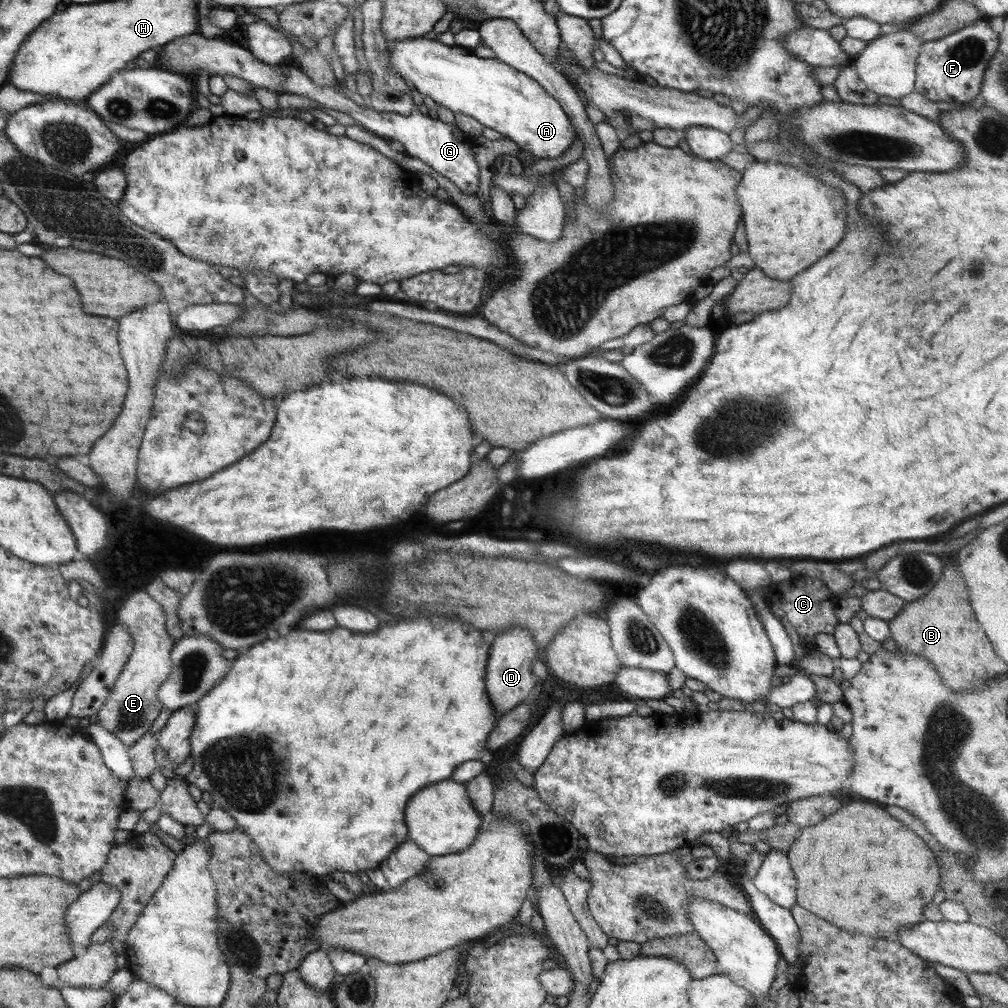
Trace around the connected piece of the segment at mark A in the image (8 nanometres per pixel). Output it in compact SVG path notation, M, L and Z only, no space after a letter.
M425 37L398 39L389 44L387 42L384 56L387 57L390 68L422 96L430 96L436 104L446 106L452 112L462 112L466 116L472 116L484 127L497 130L502 136L514 140L516 145L526 153L538 156L538 158L558 158L575 140L574 136L577 132L560 103L549 92L546 92L537 80L526 76L501 60L481 58L471 49L448 46L440 40Z

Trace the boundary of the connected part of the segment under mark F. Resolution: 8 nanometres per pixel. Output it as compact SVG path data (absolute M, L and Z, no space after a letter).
M987 19L978 20L944 38L924 41L917 58L915 91L933 101L968 105L981 92L983 74L998 45L999 34L992 30Z

